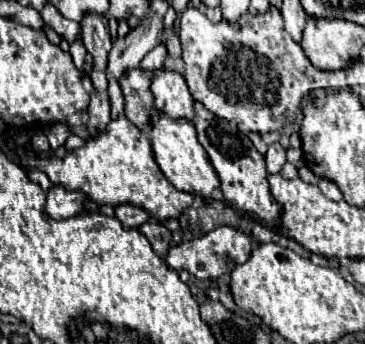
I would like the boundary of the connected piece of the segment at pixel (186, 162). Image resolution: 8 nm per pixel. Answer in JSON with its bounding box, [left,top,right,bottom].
[151,111,219,197]

